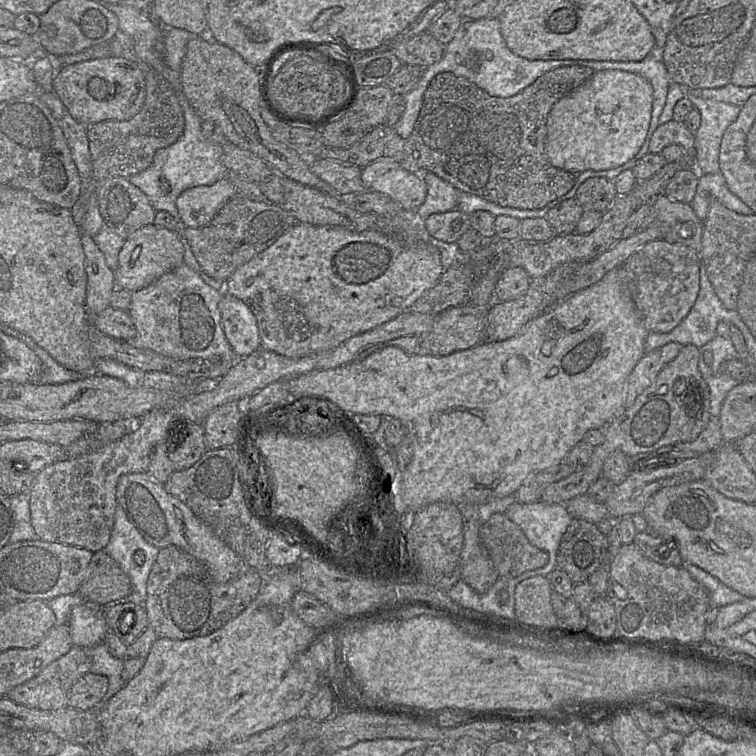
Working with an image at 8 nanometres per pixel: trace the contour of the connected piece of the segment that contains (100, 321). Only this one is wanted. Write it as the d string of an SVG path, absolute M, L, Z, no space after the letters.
M113 307L104 309L96 316L92 321L92 326L101 333L120 341L128 341L136 334L136 329L129 313Z

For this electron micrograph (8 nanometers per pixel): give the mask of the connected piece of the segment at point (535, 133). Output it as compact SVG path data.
M561 66L546 72L533 84L509 98L490 96L466 78L451 72L439 73L425 91L419 116L407 138L399 136L393 127L382 124L370 129L364 137L349 147L324 147L318 157L361 168L379 158L389 157L409 171L430 171L459 191L476 195L499 206L540 209L568 193L578 175L551 164L546 153L548 115L554 104L590 79L594 72L584 66Z

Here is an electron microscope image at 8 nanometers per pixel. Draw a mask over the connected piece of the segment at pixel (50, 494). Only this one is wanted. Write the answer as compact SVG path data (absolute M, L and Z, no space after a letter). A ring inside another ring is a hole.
M154 409L136 420L130 431L121 439L95 452L48 465L37 473L30 491L30 513L31 524L39 539L84 548L93 553L104 550L111 537L118 505L116 487L119 478L125 474L148 473L154 448L161 442L167 442L167 439L173 443L175 436L180 437L182 434L181 430L175 434L174 428L181 424L181 421L186 421L179 420L175 424L177 419L177 415L170 409Z

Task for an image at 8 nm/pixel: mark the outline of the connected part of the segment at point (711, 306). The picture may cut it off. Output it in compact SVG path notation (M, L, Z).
M701 262L700 289L693 307L687 316L671 331L666 333L650 332L645 341L645 351L650 352L652 350L660 349L670 342L678 342L683 346L686 344L693 344L700 348L717 335L716 328L720 321L731 322L734 325L739 325L742 330L746 329L747 331L750 331L736 310L729 310L723 305L714 290L705 266Z

